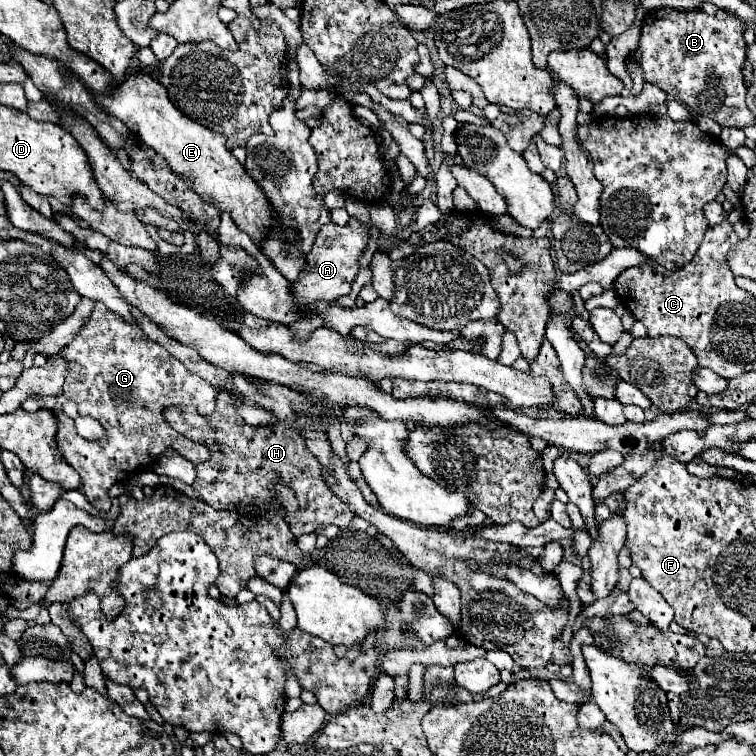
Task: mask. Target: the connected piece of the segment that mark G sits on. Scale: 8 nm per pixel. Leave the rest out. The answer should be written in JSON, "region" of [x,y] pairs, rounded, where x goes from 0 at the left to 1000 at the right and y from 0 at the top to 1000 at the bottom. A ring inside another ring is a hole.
{"region":[[[128,399],[115,429],[78,468],[89,479],[89,497],[83,521],[75,524],[70,540],[70,548],[78,556],[73,582],[86,611],[104,624],[110,635],[107,648],[123,672],[142,677],[147,669],[144,646],[163,632],[176,630],[176,622],[200,616],[218,595],[231,595],[255,614],[279,606],[271,587],[231,571],[213,545],[221,534],[253,534],[261,545],[276,548],[284,542],[287,521],[271,503],[247,492],[247,487],[242,487],[242,481],[237,481],[237,476],[231,476],[213,455],[197,450],[184,431],[157,423],[157,418],[142,413],[139,405]],[[89,529],[102,534],[104,550],[131,556],[139,566],[134,582],[112,582],[102,574],[97,553],[81,545],[81,534]]]}

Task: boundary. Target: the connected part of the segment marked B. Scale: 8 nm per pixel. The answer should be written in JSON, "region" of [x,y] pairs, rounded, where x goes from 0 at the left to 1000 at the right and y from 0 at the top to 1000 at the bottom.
{"region":[[[861,13],[851,24],[843,66],[835,69],[832,77],[845,85],[853,108],[872,114],[885,127],[906,135],[919,151],[943,156],[951,167],[985,169],[999,161],[996,148],[985,140],[981,95],[988,79],[988,58],[983,53],[985,37],[988,32],[983,26],[959,13],[951,13],[946,21],[938,21],[930,13]]]}

